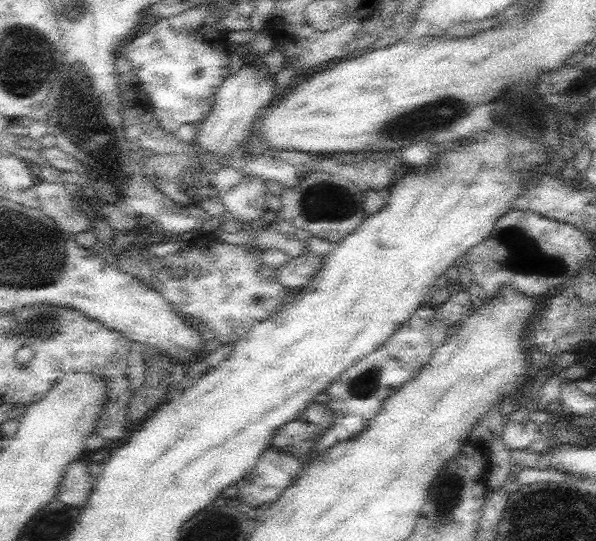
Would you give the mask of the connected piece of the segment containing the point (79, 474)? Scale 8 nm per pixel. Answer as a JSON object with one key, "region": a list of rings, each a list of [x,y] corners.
{"region":[[[81,459],[73,461],[67,467],[61,479],[61,485],[57,489],[57,495],[55,495],[59,503],[83,509],[93,489],[93,477],[87,473],[87,467],[89,467],[89,461],[81,461]]]}

